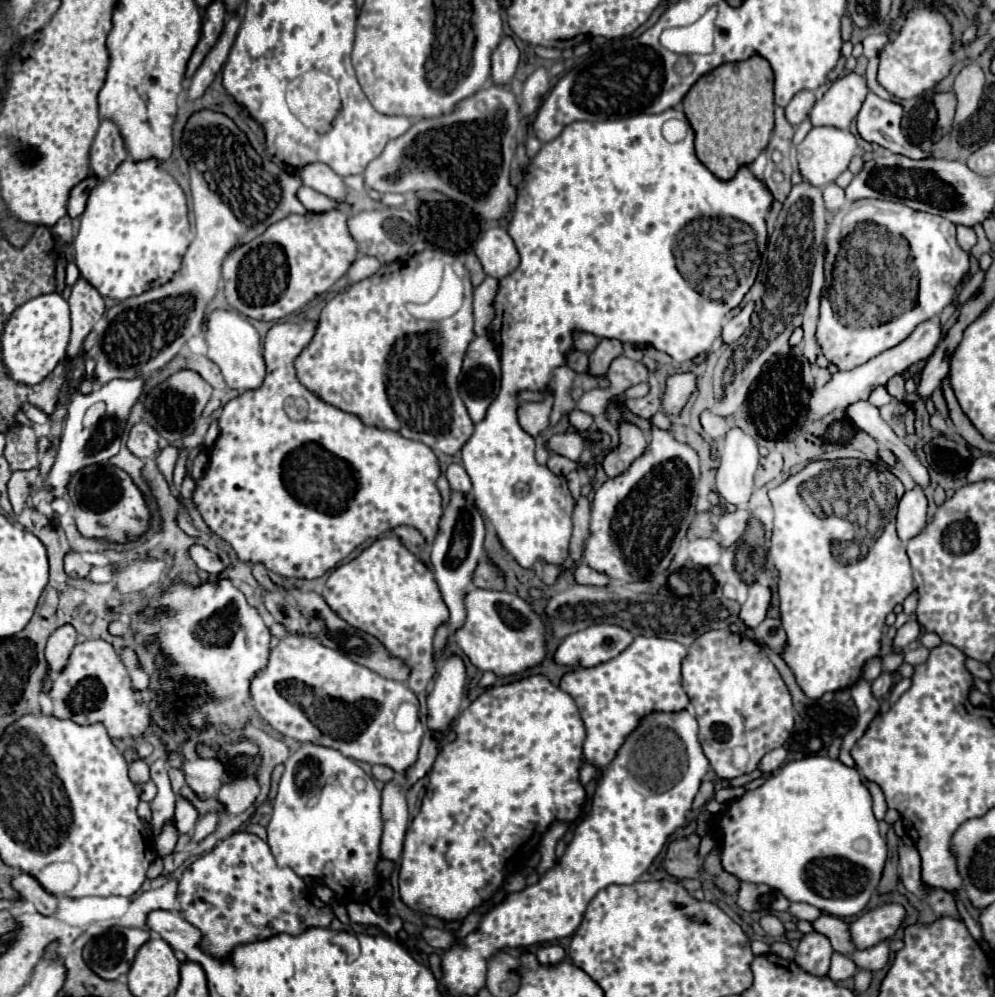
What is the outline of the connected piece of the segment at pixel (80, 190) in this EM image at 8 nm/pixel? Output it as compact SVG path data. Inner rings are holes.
M89 176L87 180L79 182L73 190L71 190L71 198L69 198L69 206L67 206L67 214L71 218L77 218L85 206L87 206L87 198L89 198L89 192L91 188L97 184L97 178L95 176Z

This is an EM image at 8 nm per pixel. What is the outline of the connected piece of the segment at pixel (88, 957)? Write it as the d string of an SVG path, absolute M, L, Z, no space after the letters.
M111 928L85 944L83 960L103 980L117 980L129 972L137 950L149 936L147 930L139 928Z

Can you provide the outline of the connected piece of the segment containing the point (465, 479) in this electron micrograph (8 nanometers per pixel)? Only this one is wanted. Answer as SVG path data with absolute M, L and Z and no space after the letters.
M449 464L445 476L451 484L451 490L457 490L457 492L463 492L463 494L467 494L471 490L471 478L461 464Z

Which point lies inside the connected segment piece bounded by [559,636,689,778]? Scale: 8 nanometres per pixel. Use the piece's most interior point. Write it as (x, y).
(613, 697)

